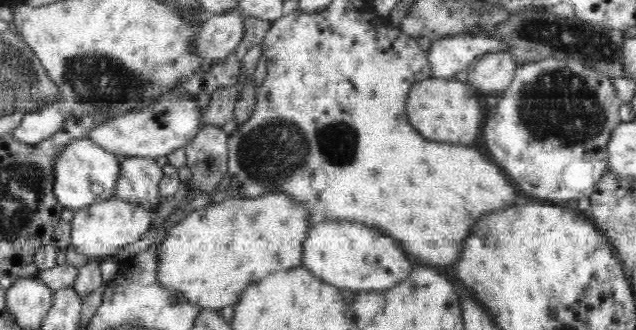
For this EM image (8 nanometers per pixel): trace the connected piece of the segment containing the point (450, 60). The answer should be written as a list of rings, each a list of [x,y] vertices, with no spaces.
[[[463,33],[432,41],[426,54],[432,77],[449,79],[462,77],[476,57],[489,52],[506,53],[506,43],[484,34]]]

